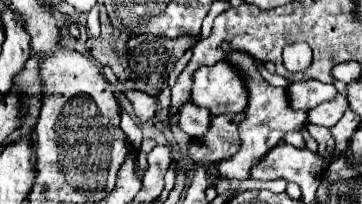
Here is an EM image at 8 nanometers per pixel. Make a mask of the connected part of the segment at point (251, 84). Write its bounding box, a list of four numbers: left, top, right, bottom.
[218,44,308,178]

